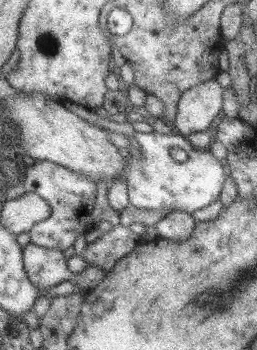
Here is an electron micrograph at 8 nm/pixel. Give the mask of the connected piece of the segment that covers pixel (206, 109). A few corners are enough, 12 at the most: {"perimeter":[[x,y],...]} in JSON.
{"perimeter":[[215,76],[182,91],[175,132],[207,131],[221,110]]}

